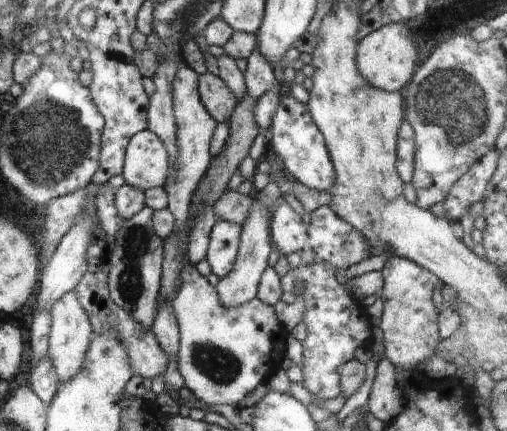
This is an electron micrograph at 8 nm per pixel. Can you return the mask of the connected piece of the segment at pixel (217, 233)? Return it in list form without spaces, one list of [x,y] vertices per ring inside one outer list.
[[[218,220],[209,235],[206,259],[212,273],[225,278],[232,270],[237,258],[242,228],[229,221]]]

